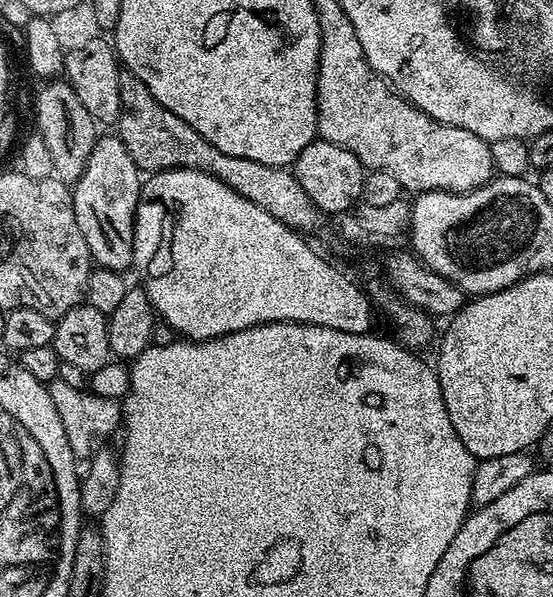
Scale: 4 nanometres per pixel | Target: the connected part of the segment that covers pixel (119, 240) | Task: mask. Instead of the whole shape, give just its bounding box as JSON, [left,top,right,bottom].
[72,134,142,273]

